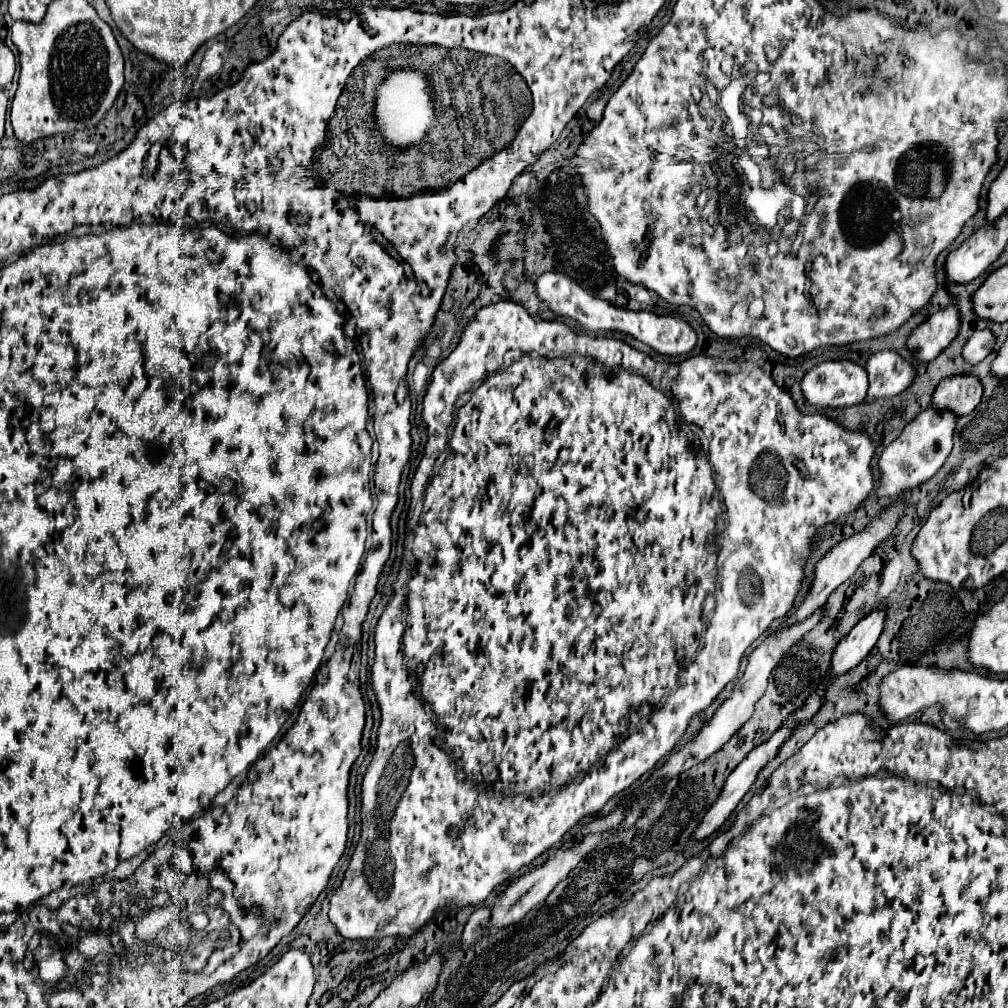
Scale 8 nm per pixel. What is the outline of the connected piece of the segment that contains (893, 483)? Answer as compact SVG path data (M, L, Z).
M929 406L915 420L911 420L901 432L901 436L895 442L891 442L881 454L879 460L881 484L877 488L877 498L879 500L883 500L885 496L899 498L905 490L911 490L927 482L945 464L953 448L953 434L957 420L959 416L953 410L937 410L935 406Z

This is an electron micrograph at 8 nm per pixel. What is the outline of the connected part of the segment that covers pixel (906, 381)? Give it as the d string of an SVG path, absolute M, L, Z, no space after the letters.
M895 350L875 352L867 362L869 372L869 394L867 400L891 398L901 394L917 376L917 366L913 360L903 358Z

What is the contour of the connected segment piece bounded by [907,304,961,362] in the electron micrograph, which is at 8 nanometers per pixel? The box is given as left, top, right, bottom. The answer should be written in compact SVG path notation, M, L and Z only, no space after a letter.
M955 304L935 312L923 324L919 324L907 340L911 350L917 350L919 362L933 360L939 352L943 352L959 334L961 328L961 314Z

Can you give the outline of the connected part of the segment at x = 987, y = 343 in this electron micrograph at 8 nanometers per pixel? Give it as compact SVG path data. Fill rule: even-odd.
M991 328L985 330L975 330L973 336L969 338L967 346L963 348L963 360L969 366L975 366L977 362L981 362L995 346L995 336L991 332Z

